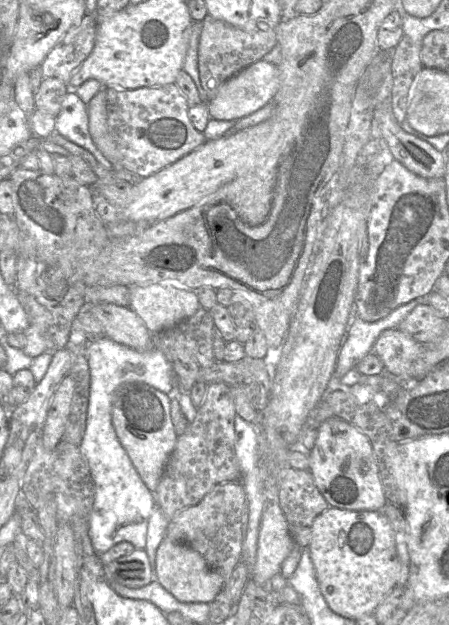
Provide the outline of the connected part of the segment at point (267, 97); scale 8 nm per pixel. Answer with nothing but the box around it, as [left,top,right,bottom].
[207,59,280,120]

